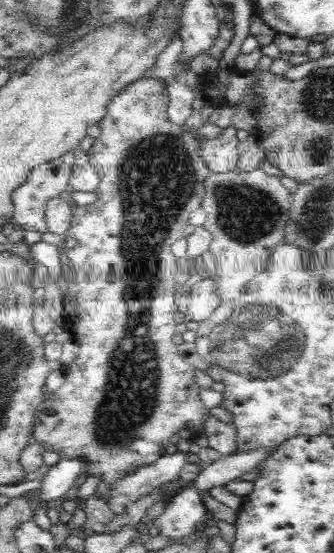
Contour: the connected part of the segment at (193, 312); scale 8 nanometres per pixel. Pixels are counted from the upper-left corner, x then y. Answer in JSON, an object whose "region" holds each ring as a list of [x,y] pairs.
{"region":[[[212,279],[200,280],[198,283],[194,283],[189,294],[189,298],[184,301],[188,306],[186,315],[198,324],[209,319],[214,309],[217,309],[221,303],[221,299],[217,297],[215,280]]]}

